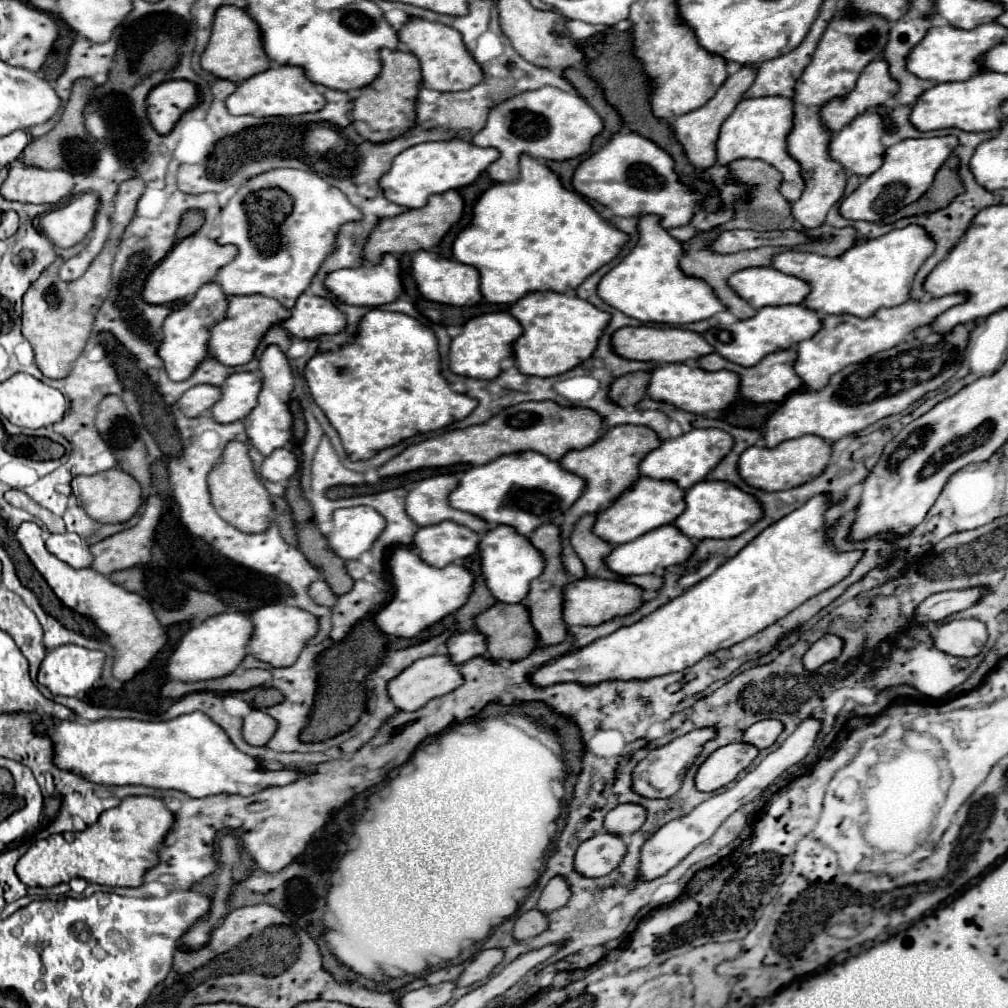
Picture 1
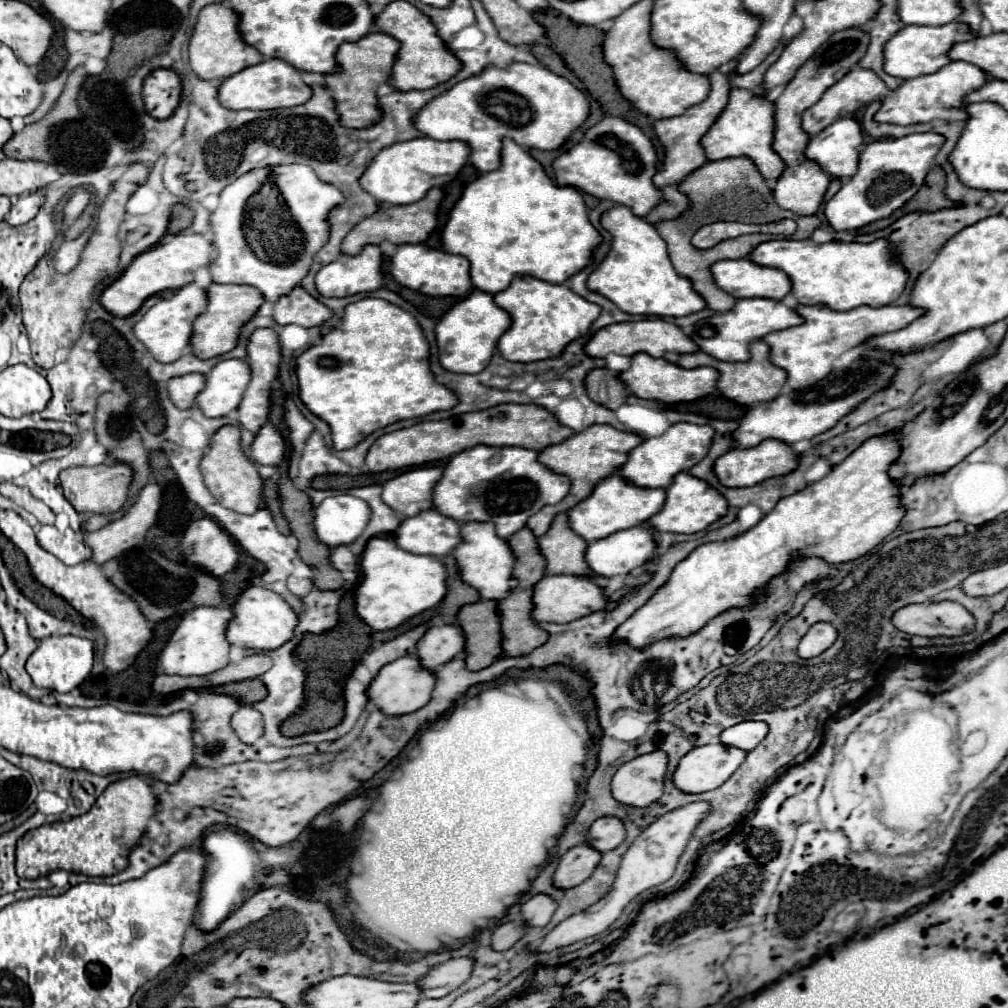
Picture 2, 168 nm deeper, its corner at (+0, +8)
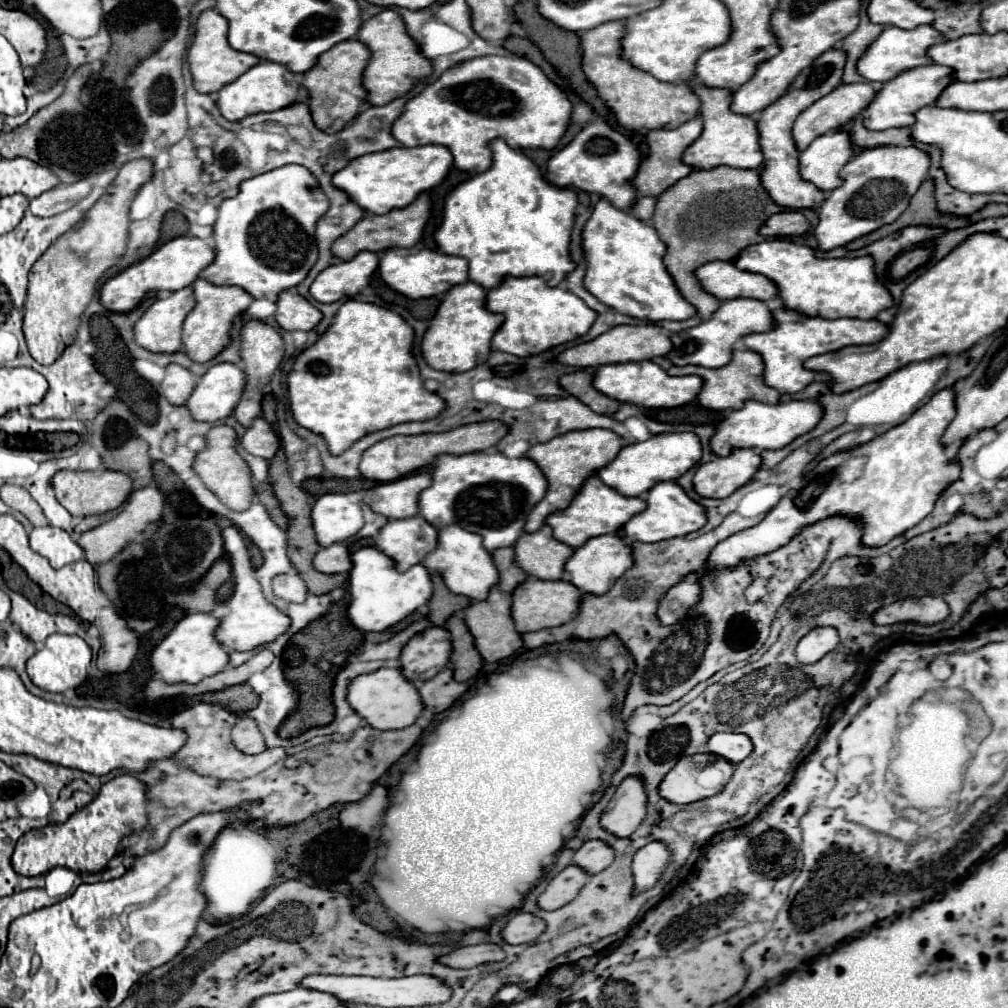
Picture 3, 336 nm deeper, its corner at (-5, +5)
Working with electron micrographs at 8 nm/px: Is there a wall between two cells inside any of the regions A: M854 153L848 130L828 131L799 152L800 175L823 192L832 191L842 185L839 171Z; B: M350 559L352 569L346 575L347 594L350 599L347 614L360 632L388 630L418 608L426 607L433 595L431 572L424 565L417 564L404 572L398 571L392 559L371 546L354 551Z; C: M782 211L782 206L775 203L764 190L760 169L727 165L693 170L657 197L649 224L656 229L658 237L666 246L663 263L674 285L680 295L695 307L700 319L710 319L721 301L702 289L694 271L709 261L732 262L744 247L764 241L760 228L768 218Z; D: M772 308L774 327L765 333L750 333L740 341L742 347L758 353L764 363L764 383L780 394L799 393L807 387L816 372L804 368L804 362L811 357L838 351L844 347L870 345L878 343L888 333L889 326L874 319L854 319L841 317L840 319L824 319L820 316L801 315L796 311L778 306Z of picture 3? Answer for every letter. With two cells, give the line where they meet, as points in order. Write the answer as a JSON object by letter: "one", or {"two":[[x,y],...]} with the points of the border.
{"A":"one","B":"one","C":"one","D":"one"}

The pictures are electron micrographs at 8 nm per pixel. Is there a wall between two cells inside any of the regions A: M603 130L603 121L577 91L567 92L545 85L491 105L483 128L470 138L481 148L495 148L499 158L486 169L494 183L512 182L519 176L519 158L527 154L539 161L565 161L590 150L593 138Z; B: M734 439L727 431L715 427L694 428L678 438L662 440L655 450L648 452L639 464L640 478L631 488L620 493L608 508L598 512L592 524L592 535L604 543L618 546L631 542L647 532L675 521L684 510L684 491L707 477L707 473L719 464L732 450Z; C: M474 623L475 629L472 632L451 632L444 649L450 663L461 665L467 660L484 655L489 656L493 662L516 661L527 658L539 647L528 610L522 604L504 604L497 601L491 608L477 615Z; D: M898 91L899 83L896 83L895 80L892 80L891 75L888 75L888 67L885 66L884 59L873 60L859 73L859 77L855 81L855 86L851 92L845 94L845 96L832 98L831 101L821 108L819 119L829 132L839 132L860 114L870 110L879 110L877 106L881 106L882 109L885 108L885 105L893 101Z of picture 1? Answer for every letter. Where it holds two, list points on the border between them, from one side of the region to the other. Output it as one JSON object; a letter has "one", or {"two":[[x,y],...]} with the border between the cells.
{"A":"one","B":{"two":[[640,476],[668,479],[684,490]]},"C":{"two":[[475,628],[484,639],[487,654]]},"D":"one"}

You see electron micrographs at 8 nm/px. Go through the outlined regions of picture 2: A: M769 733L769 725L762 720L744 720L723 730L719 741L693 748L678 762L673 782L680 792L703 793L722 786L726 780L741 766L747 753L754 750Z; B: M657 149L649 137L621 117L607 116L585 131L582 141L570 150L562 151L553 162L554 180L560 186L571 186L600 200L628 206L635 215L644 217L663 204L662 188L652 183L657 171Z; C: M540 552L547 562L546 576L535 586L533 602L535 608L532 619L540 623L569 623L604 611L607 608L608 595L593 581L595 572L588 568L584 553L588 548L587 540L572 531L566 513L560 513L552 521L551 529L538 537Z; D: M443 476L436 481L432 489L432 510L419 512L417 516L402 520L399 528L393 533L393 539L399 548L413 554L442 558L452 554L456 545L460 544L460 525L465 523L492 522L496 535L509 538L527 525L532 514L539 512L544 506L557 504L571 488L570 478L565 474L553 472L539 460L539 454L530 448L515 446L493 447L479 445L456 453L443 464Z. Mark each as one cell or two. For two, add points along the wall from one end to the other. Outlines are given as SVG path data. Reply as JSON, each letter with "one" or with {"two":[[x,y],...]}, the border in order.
{"A":{"two":[[719,741],[727,745],[740,747],[747,752]]},"B":"one","C":{"two":[[546,575],[564,573],[590,576],[592,578]]},"D":{"two":[[433,509],[447,516],[460,524]]}}

